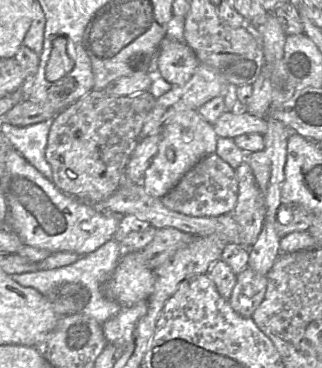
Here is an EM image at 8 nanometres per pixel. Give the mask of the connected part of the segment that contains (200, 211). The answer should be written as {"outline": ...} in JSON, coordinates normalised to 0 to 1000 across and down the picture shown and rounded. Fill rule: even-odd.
{"outline":[[[671,416],[627,429],[581,465],[547,505],[500,535],[528,571],[599,590],[661,590],[720,582],[739,541],[739,489],[730,459]]]}

